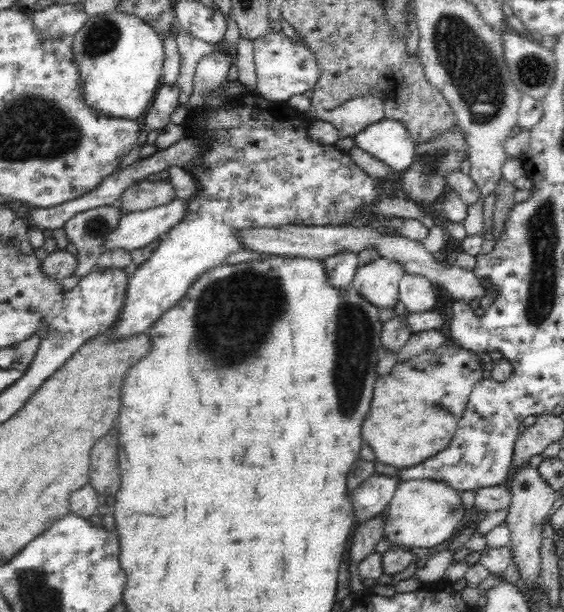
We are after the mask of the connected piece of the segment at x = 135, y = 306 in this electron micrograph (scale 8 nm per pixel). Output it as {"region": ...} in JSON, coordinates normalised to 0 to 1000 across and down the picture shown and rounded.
{"region":[[[452,149],[411,158],[408,167],[378,183],[342,181],[337,190],[332,188],[324,224],[369,234],[355,240],[353,257],[332,273],[330,281],[348,299],[346,314],[333,325],[321,325],[330,346],[314,366],[294,377],[296,389],[282,395],[261,426],[230,441],[220,505],[211,511],[204,534],[193,538],[197,544],[229,552],[261,542],[289,511],[319,495],[356,449],[363,449],[374,436],[401,433],[399,423],[406,417],[436,408],[431,395],[424,394],[424,381],[440,373],[509,368],[608,371],[652,351],[649,368],[661,374],[681,374],[711,387],[748,394],[759,374],[743,359],[672,346],[658,350],[640,340],[661,335],[672,325],[700,325],[707,309],[690,294],[658,291],[622,261],[619,250],[606,248],[594,235],[576,235],[551,222],[551,196],[551,188],[518,178],[512,165],[488,167]]]}

